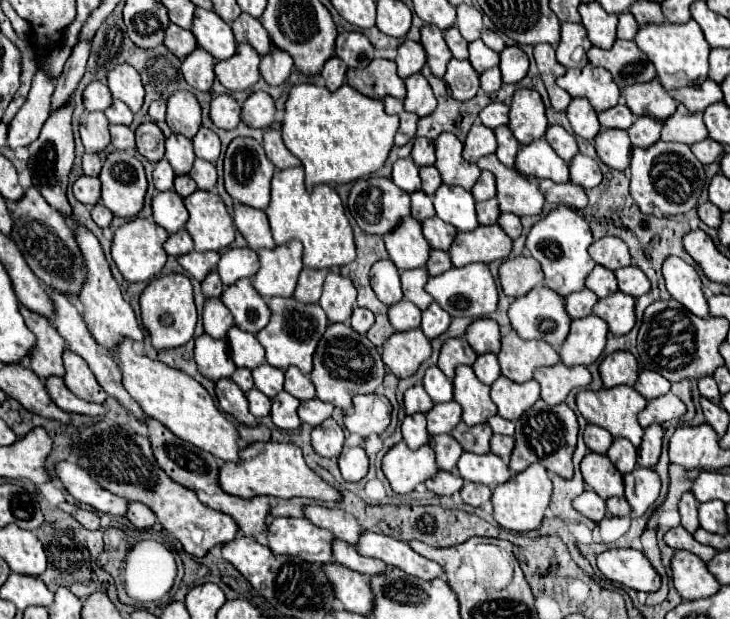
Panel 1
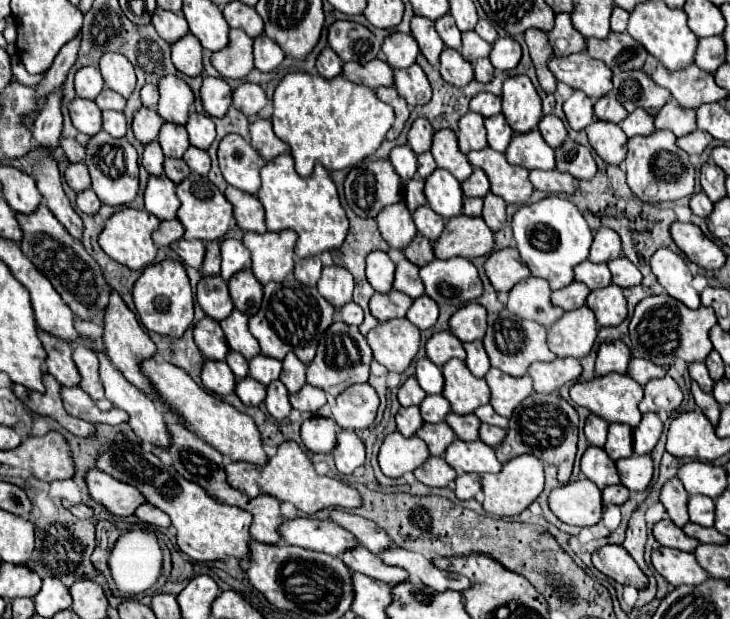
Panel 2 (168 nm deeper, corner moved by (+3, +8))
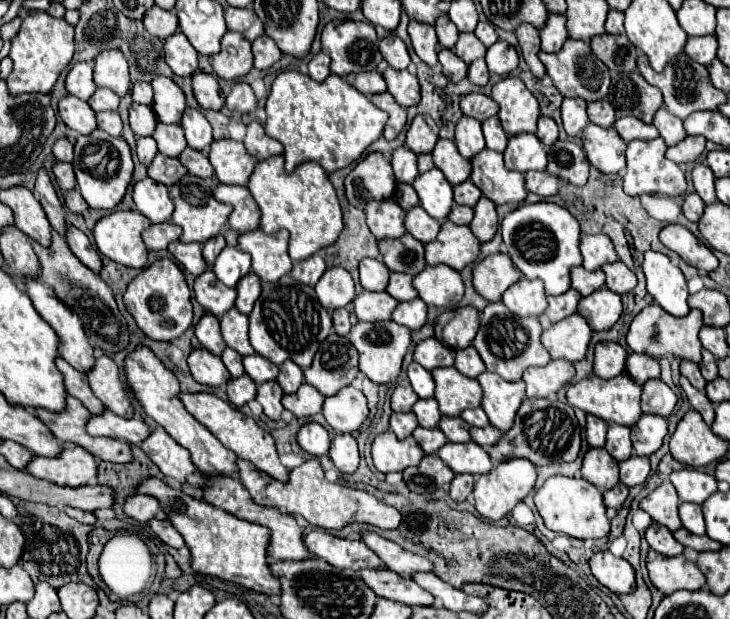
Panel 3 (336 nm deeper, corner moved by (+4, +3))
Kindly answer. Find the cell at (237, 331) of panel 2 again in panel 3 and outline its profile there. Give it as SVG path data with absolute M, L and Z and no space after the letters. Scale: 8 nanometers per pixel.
M234 306L224 314L220 324L222 324L222 336L230 348L234 348L242 356L254 354L254 348L248 342L248 316L246 314L242 314Z

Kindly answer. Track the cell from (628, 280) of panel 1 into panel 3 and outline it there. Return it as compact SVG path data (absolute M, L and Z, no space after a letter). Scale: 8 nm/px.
M620 260L614 262L614 264L602 266L602 270L606 274L606 288L610 288L616 294L630 292L636 286L634 272L624 262L620 262Z

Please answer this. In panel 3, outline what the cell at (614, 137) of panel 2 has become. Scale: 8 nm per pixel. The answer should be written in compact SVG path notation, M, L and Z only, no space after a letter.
M588 124L582 130L582 142L590 164L602 174L618 174L626 168L626 142L618 136L614 128Z

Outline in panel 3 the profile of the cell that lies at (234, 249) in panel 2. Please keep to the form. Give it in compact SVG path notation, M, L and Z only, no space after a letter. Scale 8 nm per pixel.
M226 246L220 256L216 258L212 272L218 276L220 282L224 282L228 288L236 288L238 280L244 278L250 272L250 254L242 252L240 248Z

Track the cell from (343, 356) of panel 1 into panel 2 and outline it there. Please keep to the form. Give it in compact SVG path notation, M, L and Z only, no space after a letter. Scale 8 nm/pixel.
M335 321L319 339L317 355L307 365L307 383L337 397L353 383L367 383L371 361L373 361L373 353L371 353L371 347L367 345L367 339L347 323Z

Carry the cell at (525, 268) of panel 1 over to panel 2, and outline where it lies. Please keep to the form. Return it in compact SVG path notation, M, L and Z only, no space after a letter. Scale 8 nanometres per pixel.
M511 247L493 251L491 257L485 261L485 271L497 291L509 291L513 285L531 275L527 265L523 265L519 257L519 251Z

